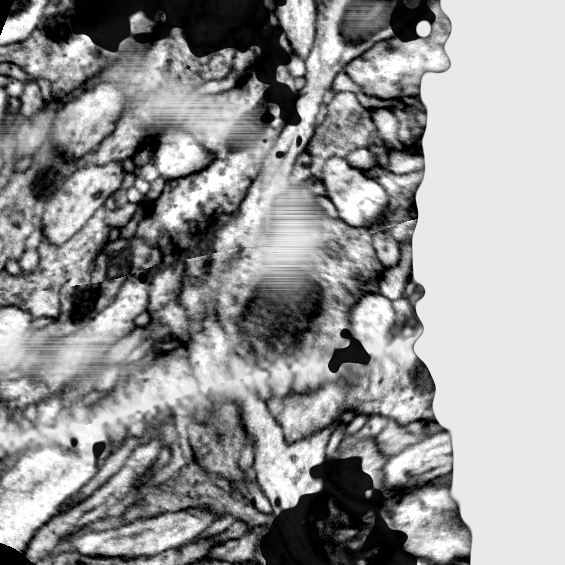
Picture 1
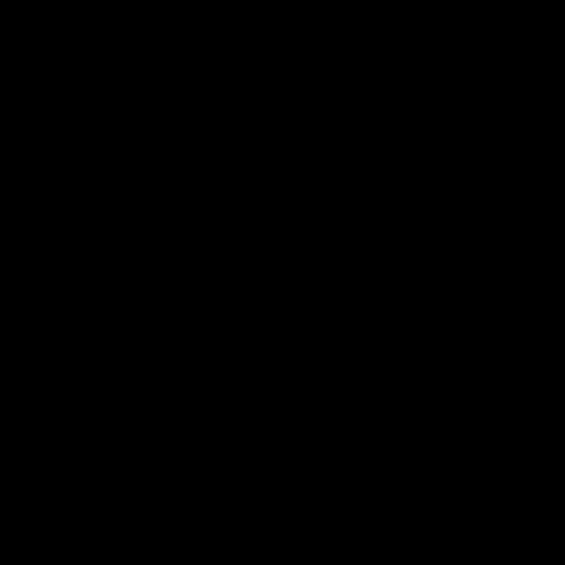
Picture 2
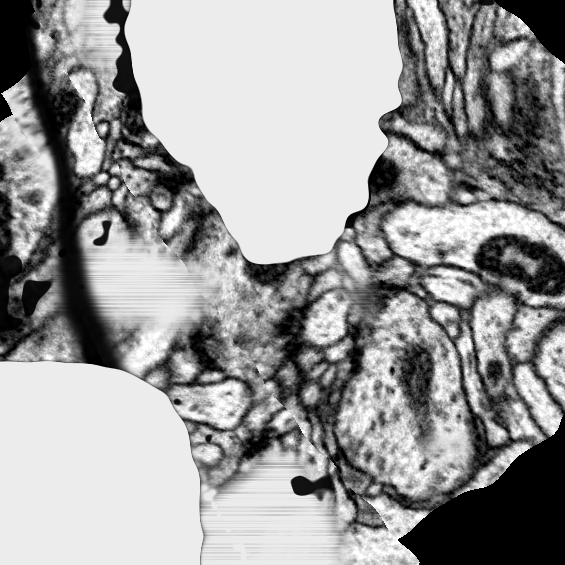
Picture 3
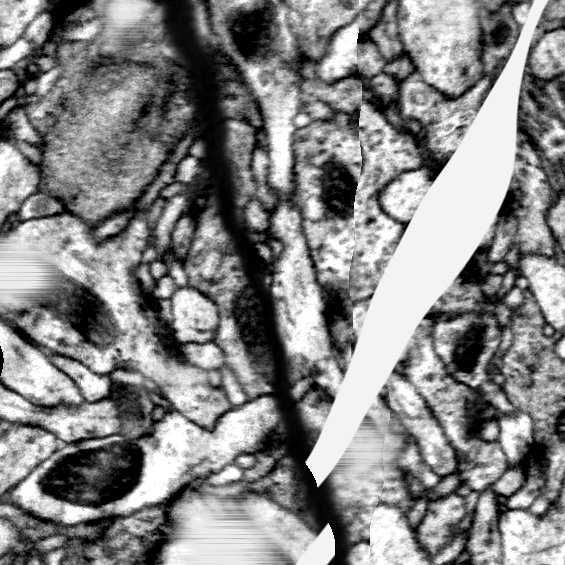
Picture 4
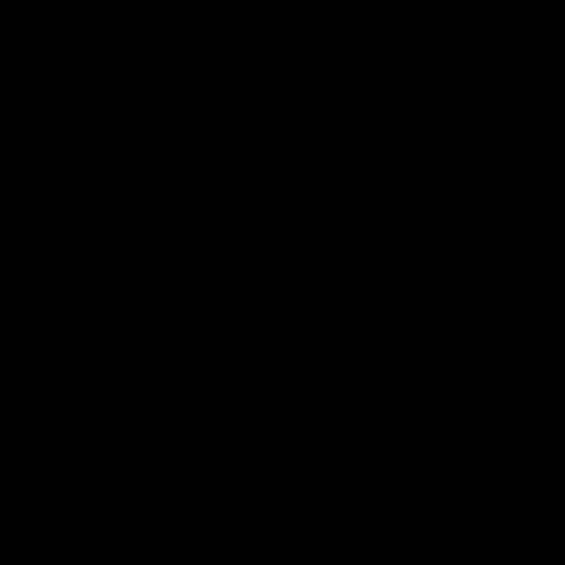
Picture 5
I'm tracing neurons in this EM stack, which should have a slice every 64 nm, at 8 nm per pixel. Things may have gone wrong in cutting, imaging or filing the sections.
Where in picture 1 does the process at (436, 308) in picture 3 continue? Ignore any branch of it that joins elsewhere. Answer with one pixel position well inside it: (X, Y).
(395, 440)

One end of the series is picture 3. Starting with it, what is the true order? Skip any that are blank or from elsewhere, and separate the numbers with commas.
3, 1, 4

